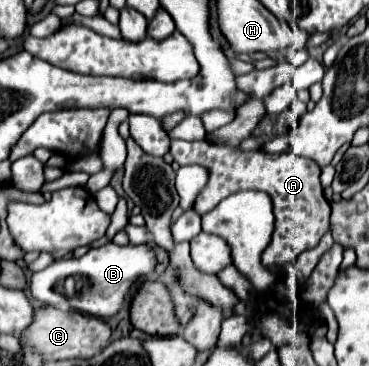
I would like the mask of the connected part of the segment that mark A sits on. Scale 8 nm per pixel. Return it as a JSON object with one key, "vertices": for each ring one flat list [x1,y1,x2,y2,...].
{"vertices":[[172,140,170,154,180,166,200,164,210,170,210,180,194,202,198,214,206,214,220,200,240,190,260,190,272,198,276,222,270,246,266,246,266,250,262,252,262,264,266,268,284,266,292,262,300,252,318,246,322,236,330,230,330,204,324,198,320,184,320,168,314,160,300,158,292,152,284,154,266,154,260,150,238,152,228,146,212,146,208,142,184,142,184,140]]}

